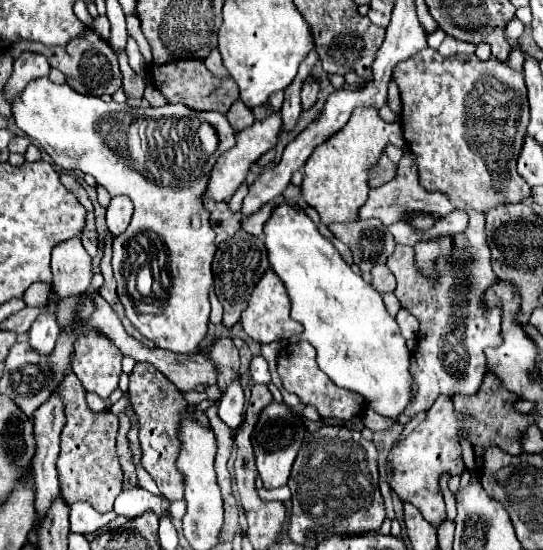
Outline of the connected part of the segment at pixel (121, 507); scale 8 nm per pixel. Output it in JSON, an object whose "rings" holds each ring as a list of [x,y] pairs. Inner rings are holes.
{"rings":[[[142,488],[122,490],[114,502],[114,512],[124,518],[134,518],[144,510],[154,510],[158,516],[168,512],[170,502],[162,495],[154,495]]]}

